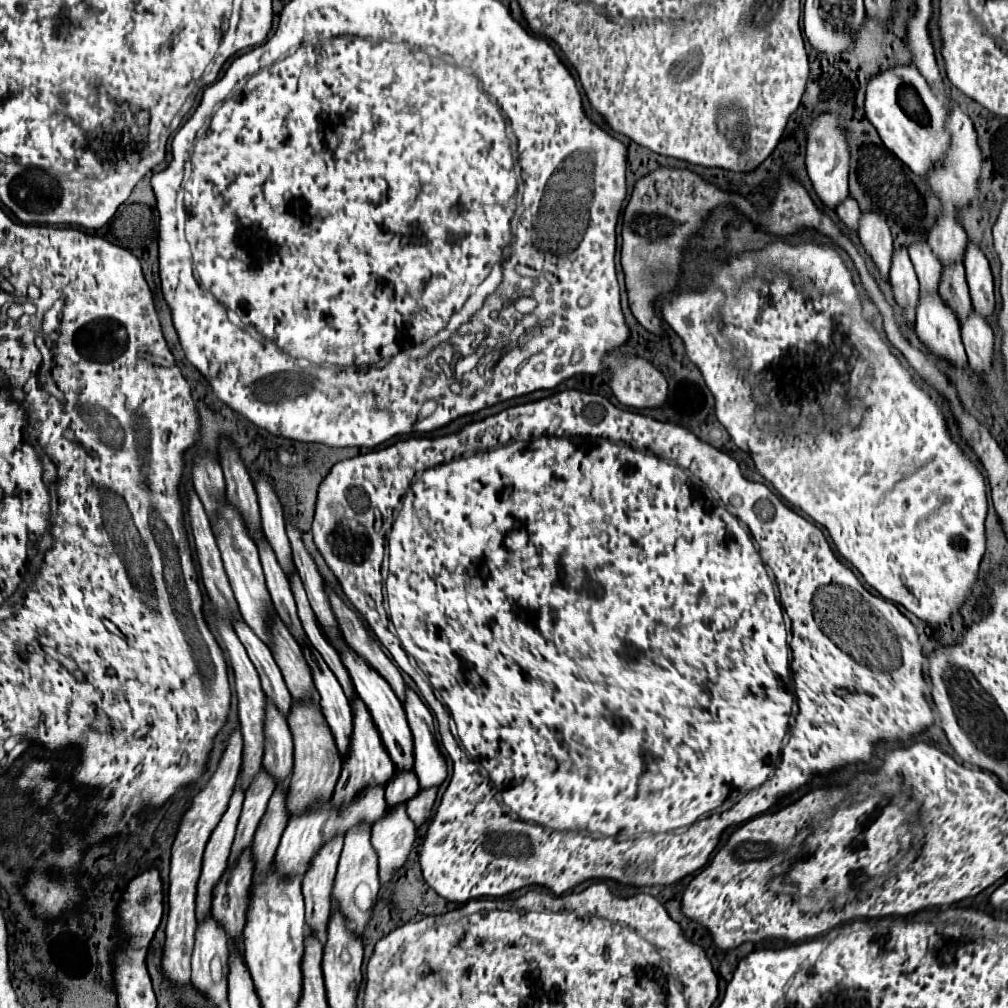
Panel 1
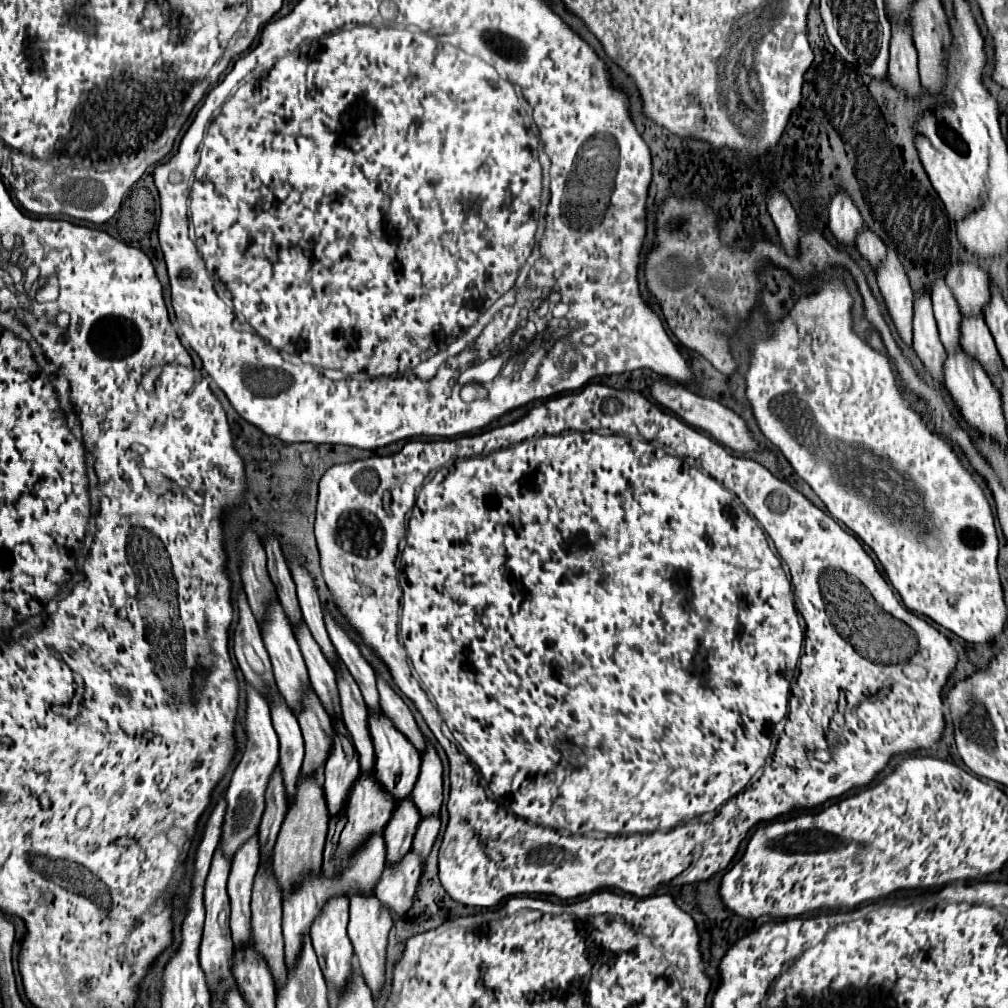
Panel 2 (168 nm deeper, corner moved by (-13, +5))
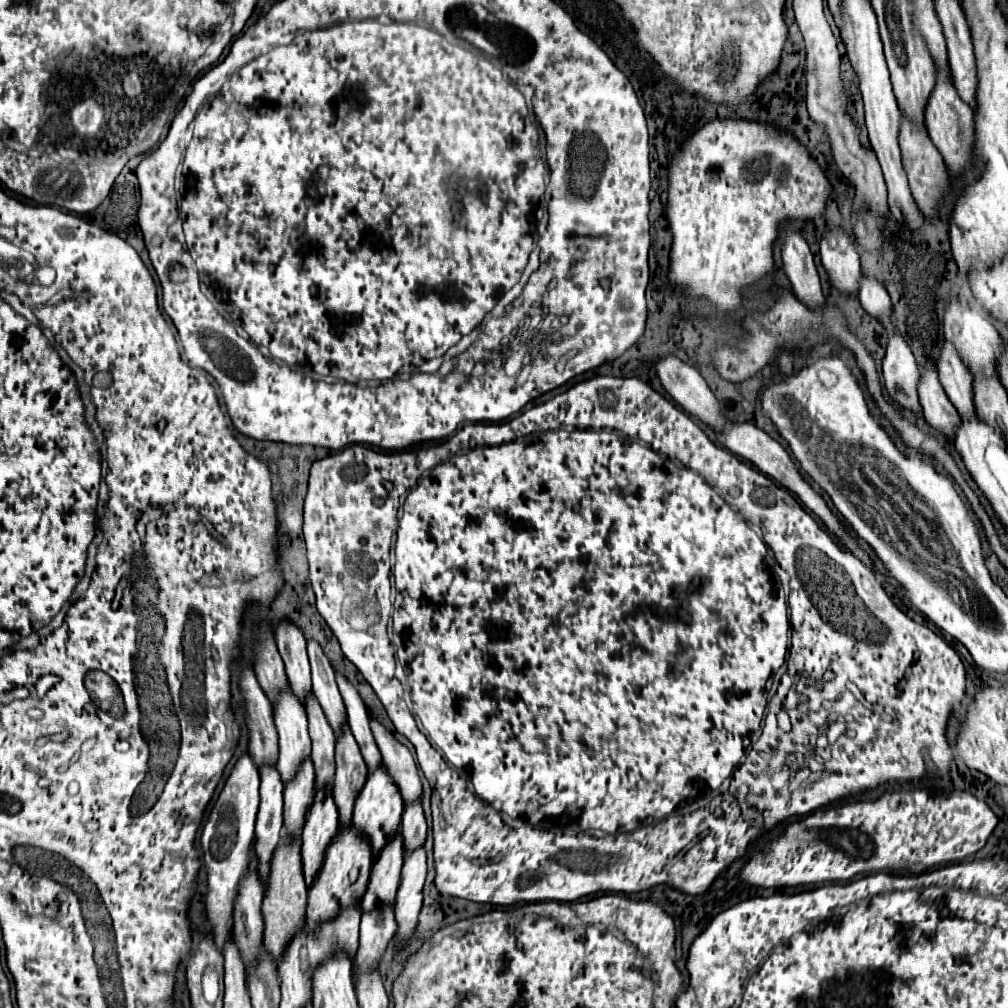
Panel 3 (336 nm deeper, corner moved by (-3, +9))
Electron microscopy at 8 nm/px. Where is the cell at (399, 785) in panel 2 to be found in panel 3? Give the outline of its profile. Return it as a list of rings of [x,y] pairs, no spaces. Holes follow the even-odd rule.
[[[385,768],[371,772],[367,776],[367,782],[365,782],[361,794],[355,800],[353,826],[357,826],[357,830],[361,830],[361,834],[365,834],[369,838],[369,842],[373,842],[373,858],[377,858],[377,854],[381,854],[381,846],[385,846],[385,842],[389,842],[389,838],[393,838],[393,834],[397,834],[399,824],[401,824],[401,814],[403,814],[401,794],[399,794],[397,786],[393,784],[393,780],[389,778],[389,774],[385,772]]]

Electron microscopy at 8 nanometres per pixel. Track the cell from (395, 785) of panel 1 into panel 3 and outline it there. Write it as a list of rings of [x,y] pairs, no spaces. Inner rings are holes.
[[[397,834],[381,852],[381,856],[375,860],[371,868],[371,878],[367,892],[361,900],[361,912],[373,910],[377,902],[389,902],[395,904],[397,886],[401,880],[401,866],[403,866],[403,842]]]

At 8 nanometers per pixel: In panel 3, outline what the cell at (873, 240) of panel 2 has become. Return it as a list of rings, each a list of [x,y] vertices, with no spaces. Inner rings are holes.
[[[863,276],[863,284],[861,284],[861,292],[859,292],[859,302],[863,306],[865,312],[869,312],[873,318],[887,318],[889,310],[891,310],[891,300],[889,294],[885,292],[885,288],[873,280],[869,280],[867,276]]]

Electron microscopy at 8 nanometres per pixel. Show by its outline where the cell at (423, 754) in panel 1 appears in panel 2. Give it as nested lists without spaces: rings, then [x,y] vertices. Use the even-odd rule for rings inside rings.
[[[427,740],[427,750],[423,754],[421,774],[411,792],[413,802],[417,804],[421,816],[437,814],[443,802],[443,762],[437,754],[437,748]]]

